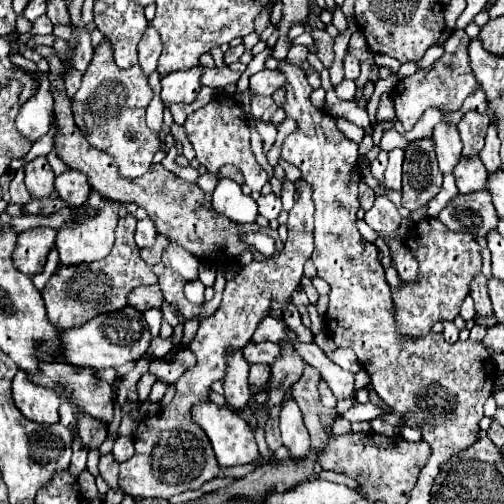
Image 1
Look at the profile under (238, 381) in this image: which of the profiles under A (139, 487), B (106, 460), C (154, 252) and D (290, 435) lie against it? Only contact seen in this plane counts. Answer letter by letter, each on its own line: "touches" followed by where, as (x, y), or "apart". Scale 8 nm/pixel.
A: touches (227, 362)
B: apart
C: apart
D: apart

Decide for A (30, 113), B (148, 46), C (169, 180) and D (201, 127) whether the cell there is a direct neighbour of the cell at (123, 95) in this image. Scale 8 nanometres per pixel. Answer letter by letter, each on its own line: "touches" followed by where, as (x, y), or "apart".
A: apart
B: touches (143, 70)
C: touches (101, 149)
D: apart

